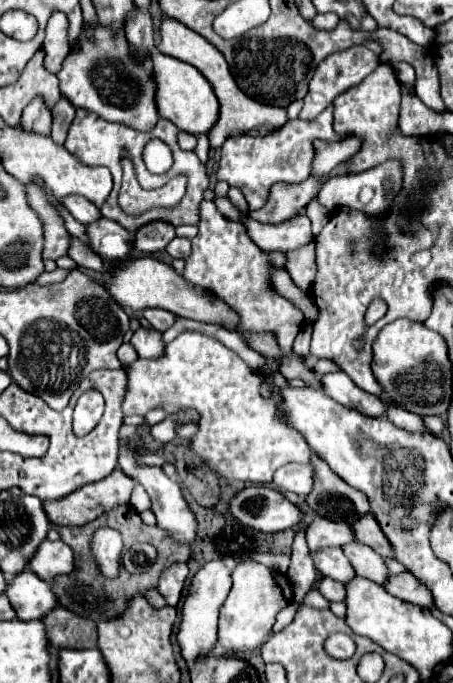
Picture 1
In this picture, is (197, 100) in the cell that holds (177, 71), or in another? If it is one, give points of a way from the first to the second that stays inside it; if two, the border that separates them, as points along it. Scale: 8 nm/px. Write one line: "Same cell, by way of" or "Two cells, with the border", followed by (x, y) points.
Same cell, by way of (186, 87)

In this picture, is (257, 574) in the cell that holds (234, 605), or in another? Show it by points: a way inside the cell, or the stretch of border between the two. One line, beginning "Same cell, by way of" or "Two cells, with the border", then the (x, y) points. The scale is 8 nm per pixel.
Same cell, by way of (250, 590)

